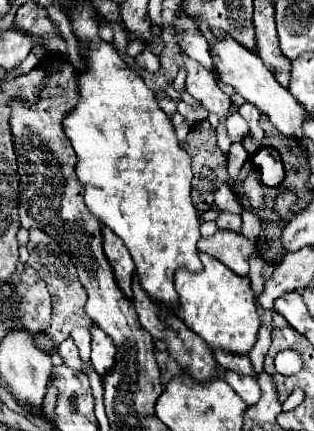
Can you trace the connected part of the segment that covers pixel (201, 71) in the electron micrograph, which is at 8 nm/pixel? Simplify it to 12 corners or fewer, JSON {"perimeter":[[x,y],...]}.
{"perimeter":[[196,60],[186,64],[186,90],[206,110],[224,118],[230,98],[216,74]]}

